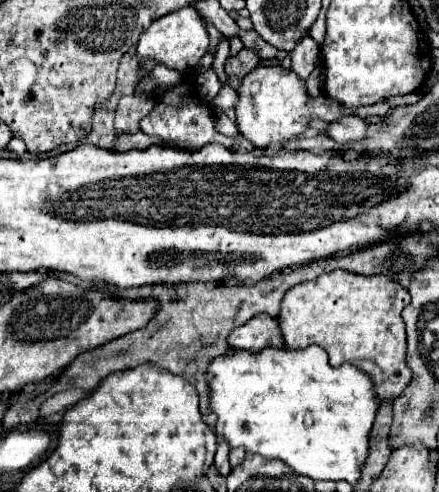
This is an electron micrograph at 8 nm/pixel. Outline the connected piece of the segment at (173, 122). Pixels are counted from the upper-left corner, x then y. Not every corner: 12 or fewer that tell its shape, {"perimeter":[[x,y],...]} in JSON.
{"perimeter":[[196,95],[184,107],[156,103],[140,125],[168,143],[202,149],[230,139]]}

